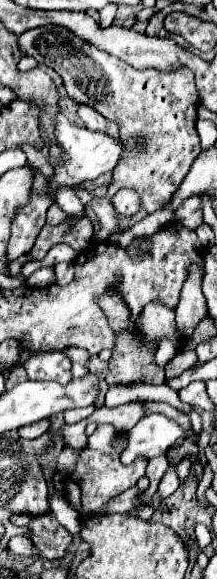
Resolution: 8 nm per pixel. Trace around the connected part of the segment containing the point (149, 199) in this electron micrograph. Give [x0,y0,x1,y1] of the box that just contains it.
[18,28,200,214]

